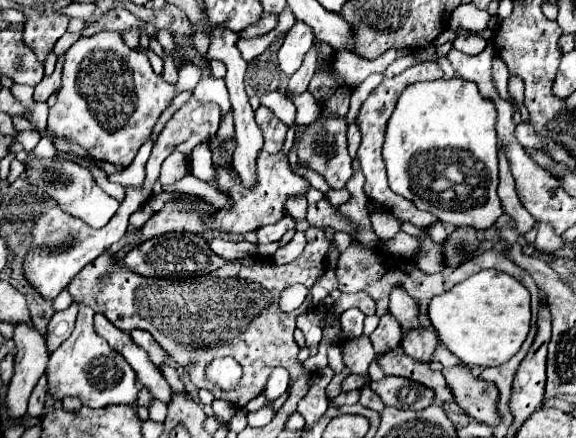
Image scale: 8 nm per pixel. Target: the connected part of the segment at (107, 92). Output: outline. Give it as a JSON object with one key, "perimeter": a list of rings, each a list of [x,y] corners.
{"perimeter":[[[103,31],[103,33],[95,33],[91,37],[81,37],[65,53],[63,85],[61,85],[61,91],[57,93],[57,103],[49,109],[47,131],[53,139],[67,139],[67,141],[81,145],[95,159],[127,167],[133,161],[133,157],[137,155],[139,147],[151,135],[153,125],[157,123],[157,119],[165,111],[165,107],[171,103],[171,99],[183,91],[193,91],[197,81],[201,81],[201,77],[203,77],[203,69],[195,63],[187,63],[179,71],[179,81],[167,83],[167,81],[163,81],[161,75],[157,75],[153,71],[149,59],[143,53],[129,49],[125,45],[125,41],[121,39],[119,33]]]}

